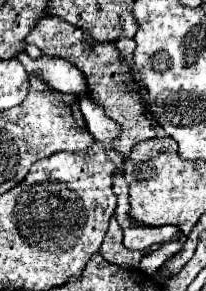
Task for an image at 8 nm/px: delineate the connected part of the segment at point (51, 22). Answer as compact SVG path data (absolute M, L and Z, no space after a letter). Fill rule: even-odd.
M57 16L41 18L25 42L39 46L43 50L43 54L47 54L47 56L59 56L59 58L69 60L83 72L83 76L87 80L87 96L93 102L97 102L99 106L103 106L105 116L115 120L121 130L119 138L111 144L111 148L123 158L121 169L124 172L125 160L129 158L133 146L139 144L141 140L149 140L149 138L157 136L151 120L145 114L145 106L143 106L141 92L139 92L141 88L139 88L125 56L121 56L121 52L115 48L113 42L97 42L81 28L61 20Z

